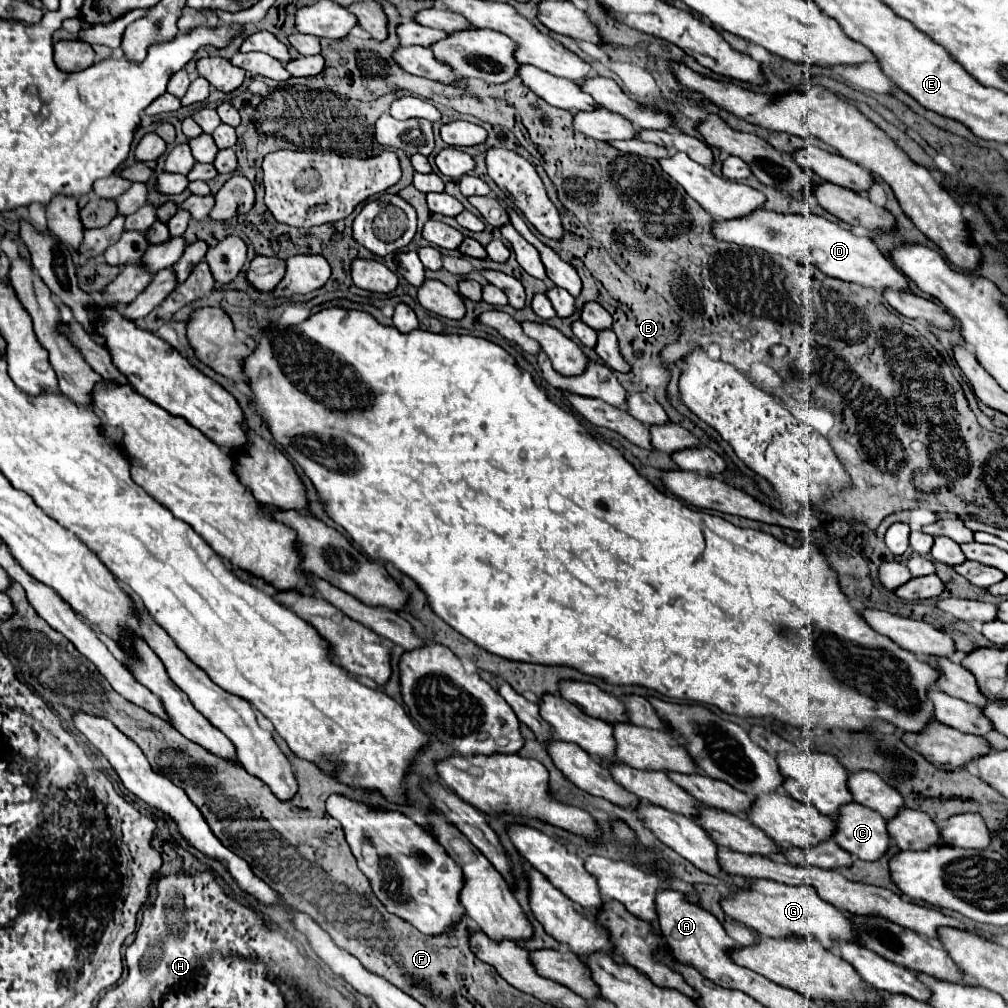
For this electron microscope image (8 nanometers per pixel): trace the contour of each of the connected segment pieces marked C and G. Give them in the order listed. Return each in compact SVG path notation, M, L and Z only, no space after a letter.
M848 803L840 809L836 823L838 833L834 835L834 841L862 861L876 861L890 847L886 821L872 809L864 809L858 803Z
M752 879L750 889L738 889L736 897L722 899L722 909L732 919L744 923L746 927L752 927L756 933L764 937L774 937L774 939L804 937L808 941L820 943L828 951L832 951L838 941L860 945L860 937L852 925L850 915L822 901L814 887L802 887L802 885L792 887L792 885L776 883L776 881Z

